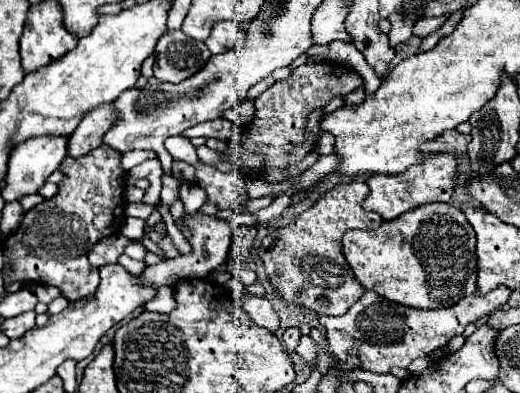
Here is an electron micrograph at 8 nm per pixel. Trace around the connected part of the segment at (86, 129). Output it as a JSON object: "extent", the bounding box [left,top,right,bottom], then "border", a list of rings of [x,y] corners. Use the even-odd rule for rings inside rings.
{"extent":[68,105,114,157],"border":[[[100,105],[94,113],[88,113],[78,129],[70,135],[68,141],[68,157],[82,157],[92,149],[102,145],[102,133],[110,129],[110,121],[114,121],[114,105]]]}

